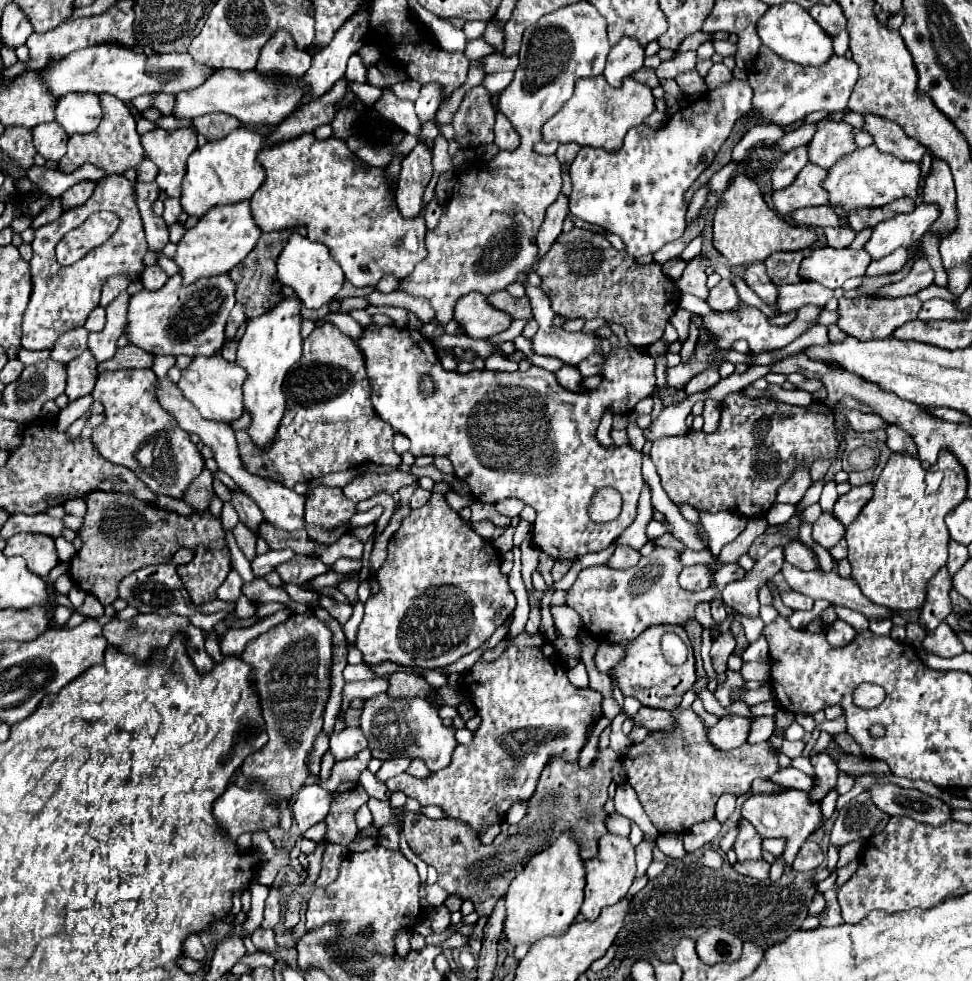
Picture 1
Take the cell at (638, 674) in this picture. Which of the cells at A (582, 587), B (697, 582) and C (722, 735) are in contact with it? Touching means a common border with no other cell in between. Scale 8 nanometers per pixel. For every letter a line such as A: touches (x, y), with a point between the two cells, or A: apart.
A: touches (655, 625)
B: apart
C: apart

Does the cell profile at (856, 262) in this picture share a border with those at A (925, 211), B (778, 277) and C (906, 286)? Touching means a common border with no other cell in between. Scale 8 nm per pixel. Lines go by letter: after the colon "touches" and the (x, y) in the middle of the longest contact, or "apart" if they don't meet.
A: touches (868, 254)
B: touches (799, 267)
C: apart

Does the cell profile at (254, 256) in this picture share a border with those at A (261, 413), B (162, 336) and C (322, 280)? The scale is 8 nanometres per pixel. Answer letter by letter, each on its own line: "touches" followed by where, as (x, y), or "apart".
A: touches (266, 310)
B: touches (234, 285)
C: touches (282, 250)

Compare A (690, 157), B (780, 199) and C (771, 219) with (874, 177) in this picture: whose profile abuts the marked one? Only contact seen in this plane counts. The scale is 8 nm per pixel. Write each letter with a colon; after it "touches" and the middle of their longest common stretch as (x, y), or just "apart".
A: apart
B: touches (824, 188)
C: apart

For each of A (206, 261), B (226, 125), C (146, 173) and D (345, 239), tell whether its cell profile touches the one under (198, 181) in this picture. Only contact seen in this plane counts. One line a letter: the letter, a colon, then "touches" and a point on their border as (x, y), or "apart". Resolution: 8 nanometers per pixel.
A: touches (221, 205)
B: touches (225, 135)
C: apart
D: touches (262, 169)

